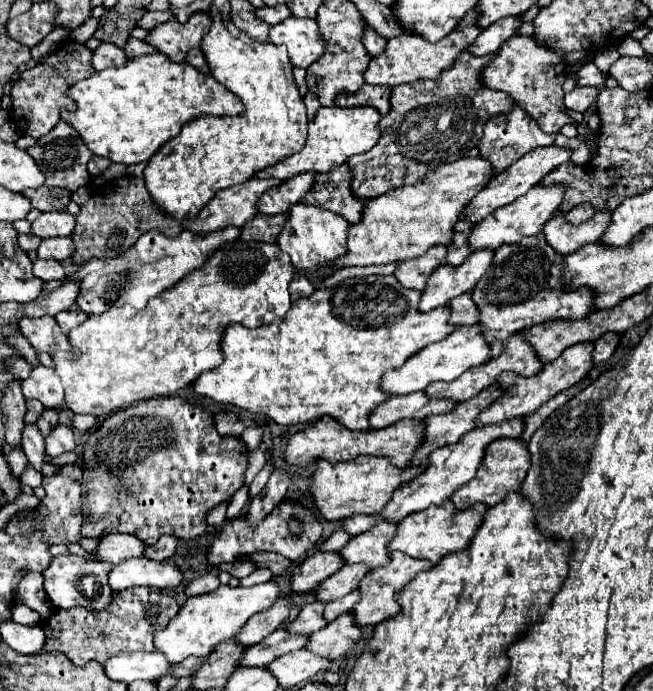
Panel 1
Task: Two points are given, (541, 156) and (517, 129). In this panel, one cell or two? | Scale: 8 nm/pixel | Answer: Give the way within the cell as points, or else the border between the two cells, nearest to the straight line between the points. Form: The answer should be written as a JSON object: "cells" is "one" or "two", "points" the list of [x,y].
{"cells":"two","points":[[493,176],[509,169],[510,165],[516,163],[528,151],[536,149],[536,147],[547,147],[554,144]]}

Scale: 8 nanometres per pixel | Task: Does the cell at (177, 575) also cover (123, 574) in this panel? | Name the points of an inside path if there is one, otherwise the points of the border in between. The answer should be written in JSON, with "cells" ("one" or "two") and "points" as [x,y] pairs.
{"cells":"one","points":[[150,576]]}

